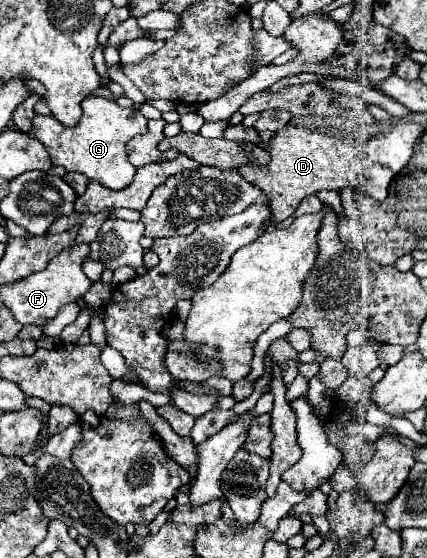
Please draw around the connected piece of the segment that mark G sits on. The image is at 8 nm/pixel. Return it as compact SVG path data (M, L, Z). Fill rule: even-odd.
M90 95L82 101L82 119L76 127L64 127L60 125L54 117L46 115L34 117L32 129L28 131L30 137L36 137L44 149L48 149L52 165L60 165L66 171L76 171L86 175L90 181L98 181L100 185L120 191L132 183L132 177L136 169L130 165L128 155L126 155L126 143L136 137L146 133L146 123L148 119L134 109L124 109L118 103Z

